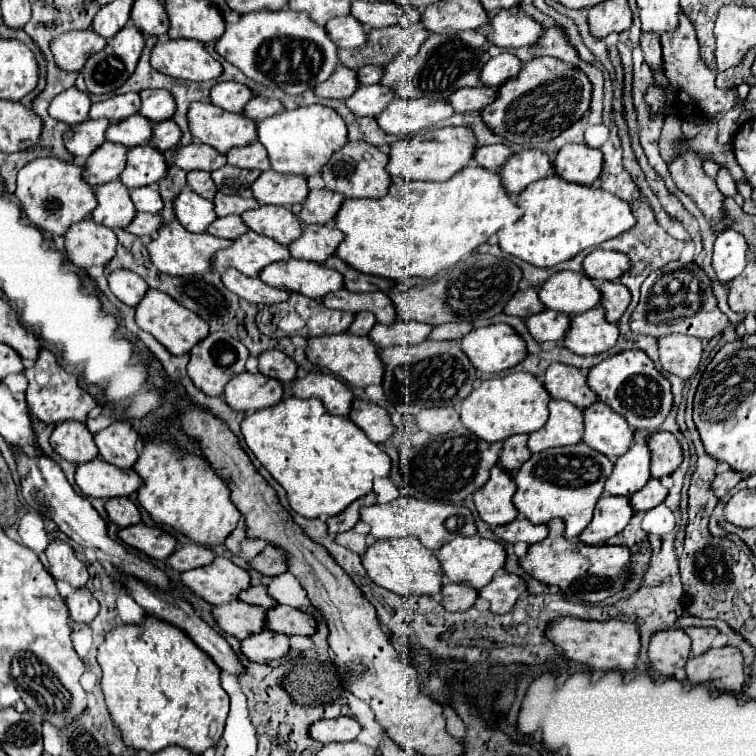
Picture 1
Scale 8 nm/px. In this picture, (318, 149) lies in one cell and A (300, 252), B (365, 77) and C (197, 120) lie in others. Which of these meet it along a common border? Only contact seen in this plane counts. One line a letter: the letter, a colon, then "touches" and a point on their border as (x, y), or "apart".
A: apart
B: apart
C: touches (256, 130)

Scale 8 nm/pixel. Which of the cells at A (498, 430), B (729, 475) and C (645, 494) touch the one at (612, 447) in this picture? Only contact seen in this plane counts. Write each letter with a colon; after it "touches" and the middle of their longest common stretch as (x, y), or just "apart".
A: apart
B: apart
C: apart

